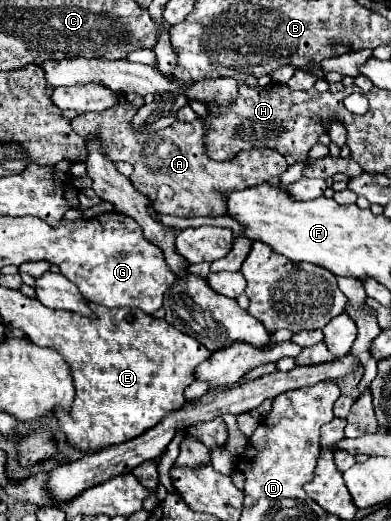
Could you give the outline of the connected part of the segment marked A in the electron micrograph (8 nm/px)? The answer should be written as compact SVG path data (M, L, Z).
M122 96L118 108L106 112L80 114L72 120L74 130L80 136L98 134L104 152L110 160L126 160L134 166L130 176L132 186L150 200L150 206L162 214L174 214L182 218L194 216L224 216L228 214L226 200L234 190L246 190L258 184L268 182L274 188L280 188L280 176L286 172L288 164L284 156L270 148L258 148L240 152L230 162L216 162L206 154L206 134L210 126L198 118L190 124L174 122L170 128L164 128L154 134L138 134L130 128L130 118L144 105L141 96Z

